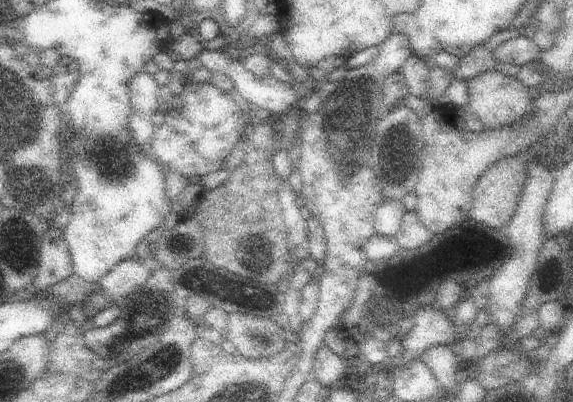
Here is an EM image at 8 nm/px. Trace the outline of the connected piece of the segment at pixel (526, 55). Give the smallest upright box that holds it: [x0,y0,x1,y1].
[490,35,542,67]

